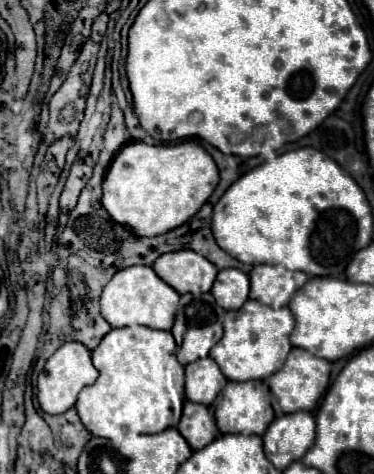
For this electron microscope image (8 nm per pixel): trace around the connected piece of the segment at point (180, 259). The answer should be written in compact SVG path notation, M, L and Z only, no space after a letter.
M194 250L162 254L152 268L178 294L210 292L218 274L218 268Z

